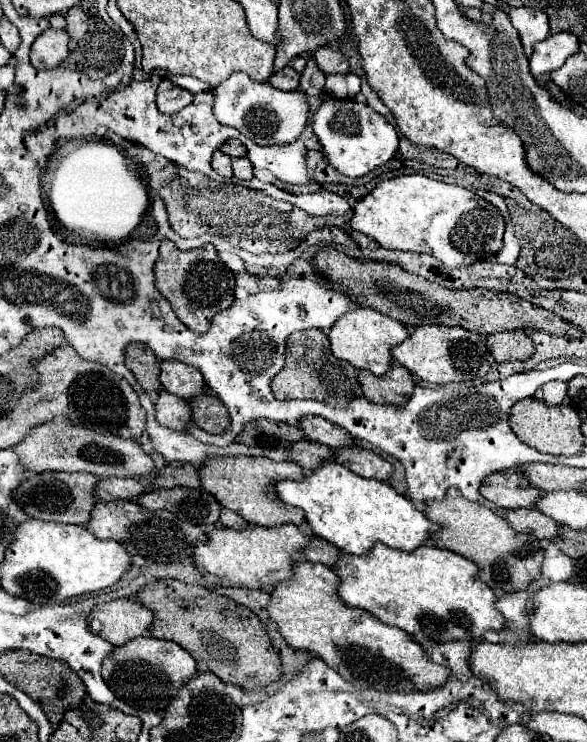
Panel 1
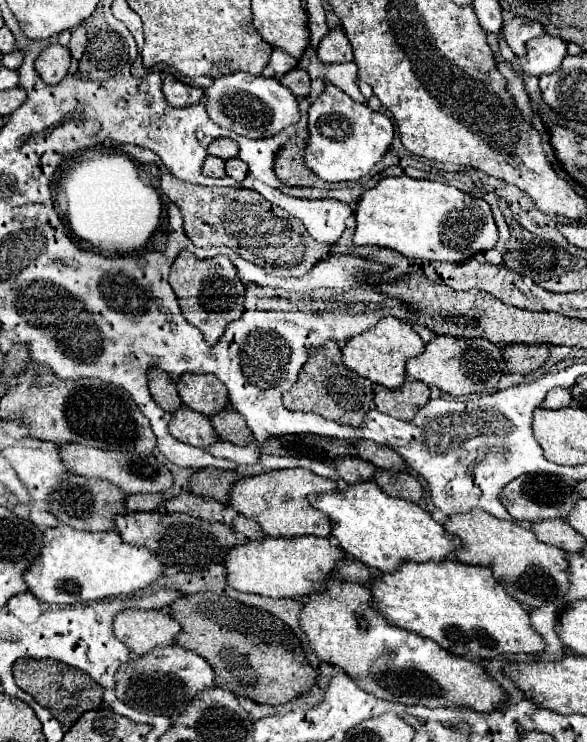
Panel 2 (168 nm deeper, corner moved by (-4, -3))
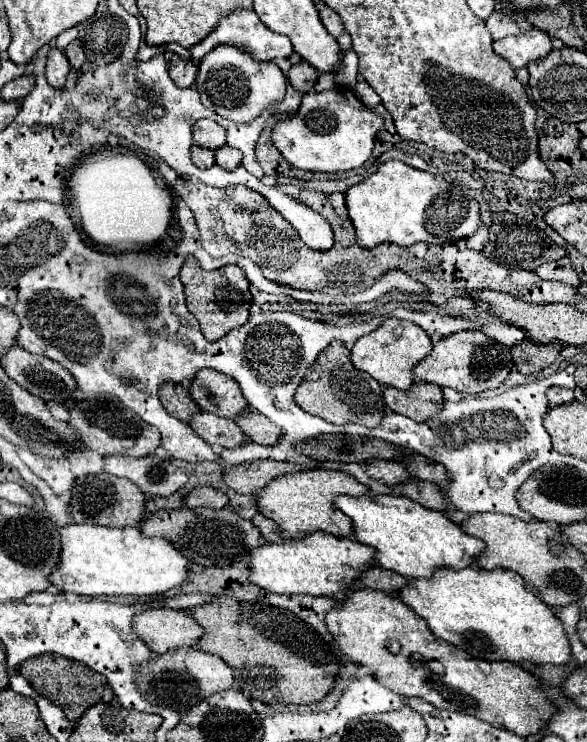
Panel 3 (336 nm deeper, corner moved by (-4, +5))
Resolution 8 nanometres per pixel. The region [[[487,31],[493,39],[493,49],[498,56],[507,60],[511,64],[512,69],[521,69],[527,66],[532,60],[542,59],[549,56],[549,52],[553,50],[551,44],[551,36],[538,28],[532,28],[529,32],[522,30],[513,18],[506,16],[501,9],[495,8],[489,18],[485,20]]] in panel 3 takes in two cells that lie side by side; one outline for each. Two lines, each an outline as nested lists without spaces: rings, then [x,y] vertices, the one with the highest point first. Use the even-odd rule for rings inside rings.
[[[495,8],[494,12],[485,20],[485,24],[493,41],[503,40],[504,38],[507,38],[507,36],[523,33],[518,22],[513,18],[506,16],[506,13],[501,12],[501,9],[499,8]]]
[[[532,28],[517,35],[510,35],[503,40],[493,41],[493,49],[498,56],[507,60],[512,69],[521,69],[532,60],[549,56],[553,50],[551,36],[538,28]]]

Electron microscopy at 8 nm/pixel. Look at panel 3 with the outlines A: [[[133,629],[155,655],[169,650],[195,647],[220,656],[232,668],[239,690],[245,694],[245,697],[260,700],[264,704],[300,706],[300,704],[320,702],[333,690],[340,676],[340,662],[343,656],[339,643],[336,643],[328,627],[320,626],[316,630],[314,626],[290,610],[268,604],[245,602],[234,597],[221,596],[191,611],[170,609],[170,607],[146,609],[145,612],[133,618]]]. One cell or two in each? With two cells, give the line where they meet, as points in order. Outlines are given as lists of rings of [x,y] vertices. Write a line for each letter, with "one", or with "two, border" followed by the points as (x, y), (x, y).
A: two, border (189, 611), (203, 627), (203, 633), (197, 641), (196, 647)

